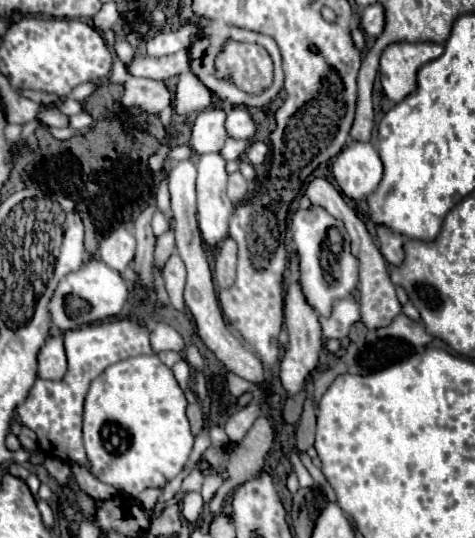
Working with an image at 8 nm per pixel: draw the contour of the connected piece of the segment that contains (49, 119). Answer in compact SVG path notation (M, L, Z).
M46 107L40 115L38 115L46 125L50 125L50 127L66 127L68 125L68 117L66 115L62 115L58 109L54 109L54 107Z

